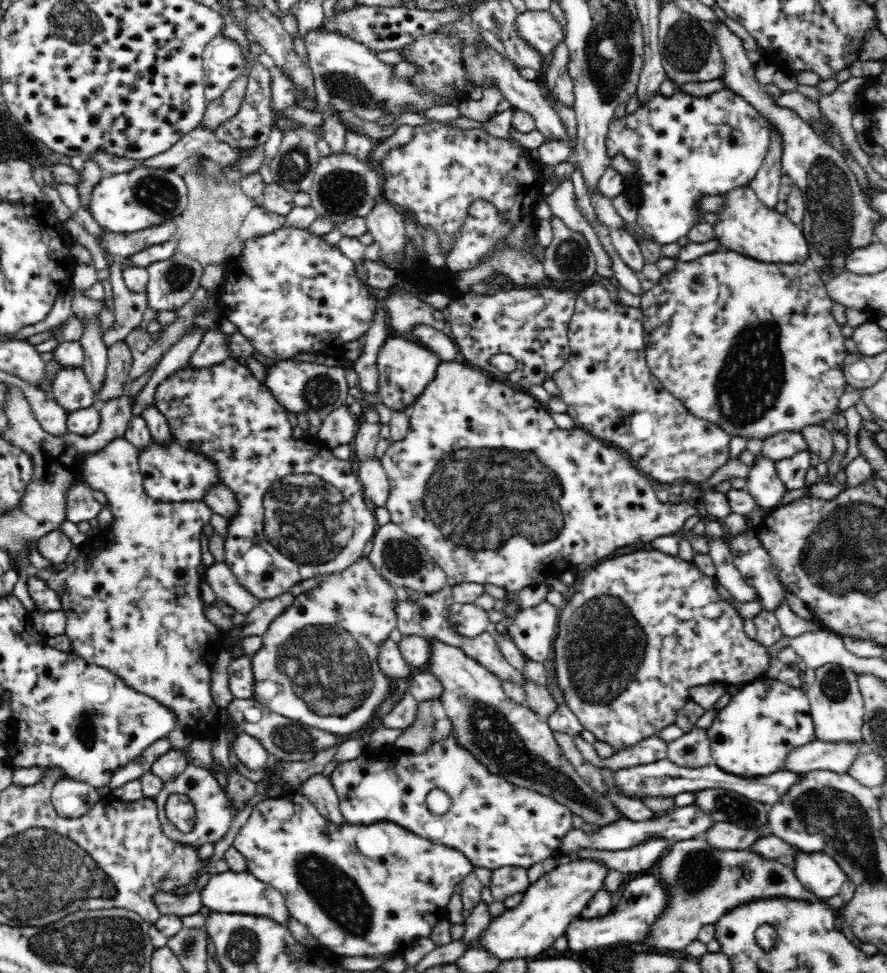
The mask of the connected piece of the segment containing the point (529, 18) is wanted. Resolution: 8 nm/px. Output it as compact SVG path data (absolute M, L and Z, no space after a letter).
M524 11L514 18L514 27L520 39L536 49L543 57L562 40L562 27L550 11Z

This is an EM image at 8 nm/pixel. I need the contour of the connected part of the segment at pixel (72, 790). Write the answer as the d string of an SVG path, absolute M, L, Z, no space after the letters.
M65 778L54 784L50 800L61 818L79 819L97 806L101 797L97 787Z

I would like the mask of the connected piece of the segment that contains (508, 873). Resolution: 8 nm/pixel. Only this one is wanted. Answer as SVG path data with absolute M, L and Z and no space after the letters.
M503 866L492 871L490 890L495 901L507 902L513 895L526 892L531 884L526 868Z

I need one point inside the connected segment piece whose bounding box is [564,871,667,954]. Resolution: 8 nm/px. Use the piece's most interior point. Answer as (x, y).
(640, 902)

